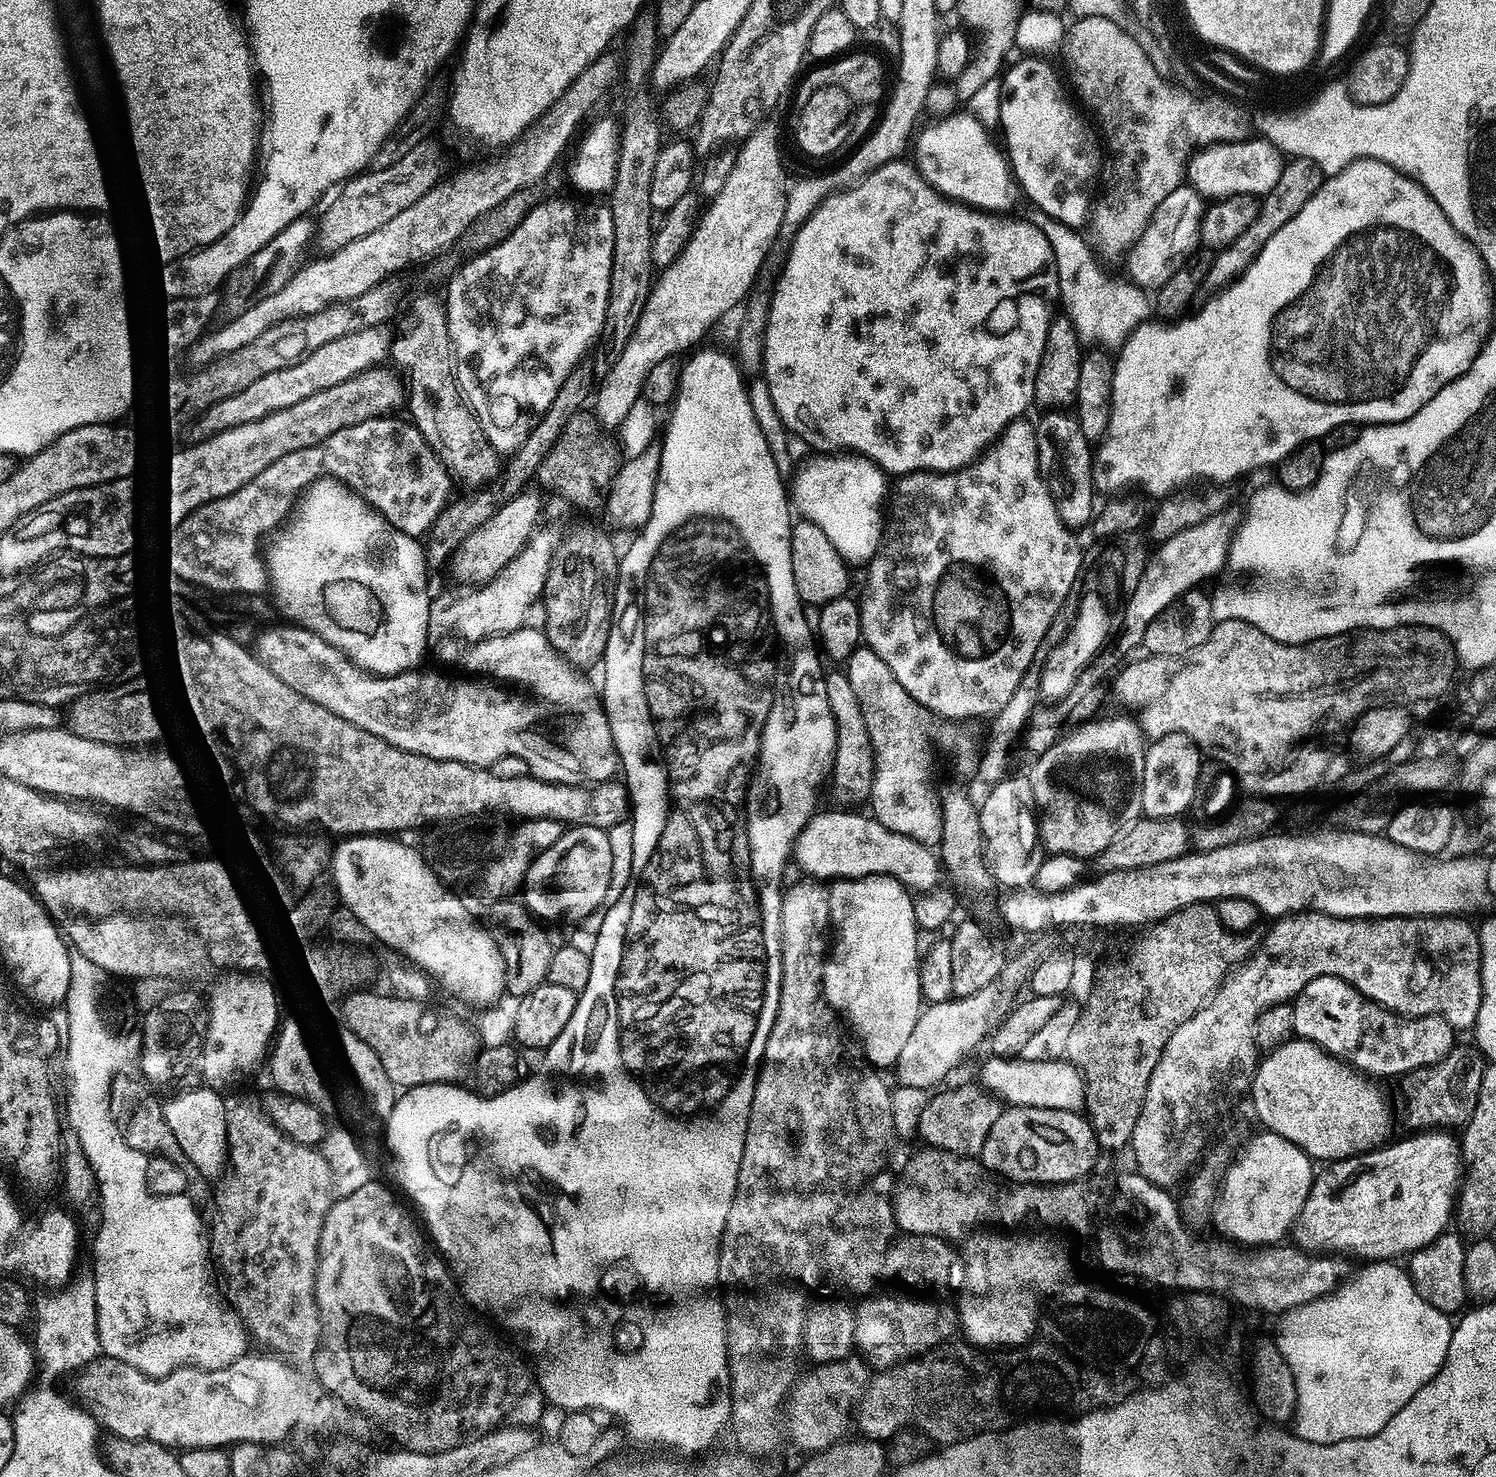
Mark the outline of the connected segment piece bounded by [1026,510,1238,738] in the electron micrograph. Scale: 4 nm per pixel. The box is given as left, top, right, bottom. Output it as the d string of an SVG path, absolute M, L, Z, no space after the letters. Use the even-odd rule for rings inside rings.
M1225 510L1218 516L1211 516L1198 526L1190 526L1178 534L1174 534L1170 539L1163 541L1159 545L1157 552L1151 553L1145 573L1142 574L1138 588L1126 596L1128 605L1122 611L1122 627L1114 642L1101 650L1073 681L1074 686L1067 694L1066 698L1054 705L1041 705L1037 707L1029 717L1026 728L1052 728L1052 734L1059 737L1063 723L1067 721L1069 710L1085 693L1091 688L1105 681L1113 675L1125 663L1126 658L1131 657L1135 648L1139 649L1144 643L1146 628L1158 614L1166 611L1179 596L1185 596L1187 592L1199 589L1203 580L1208 580L1211 576L1219 577L1225 571L1228 563L1228 550L1232 542L1233 535L1238 527L1238 520L1231 516L1231 511ZM1116 642L1116 644L1115 644ZM1128 656L1128 657L1124 657ZM1112 672L1112 673L1111 673Z

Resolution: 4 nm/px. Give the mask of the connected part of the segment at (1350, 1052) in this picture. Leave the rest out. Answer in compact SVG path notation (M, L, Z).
M1337 976L1314 978L1314 982L1306 985L1296 997L1291 1005L1290 1015L1293 1031L1297 1037L1312 1040L1319 1048L1325 1048L1333 1055L1372 1074L1377 1074L1376 1072L1389 1072L1392 1076L1398 1076L1402 1072L1414 1074L1419 1068L1428 1068L1431 1064L1446 1058L1446 1054L1450 1054L1457 1043L1457 1029L1453 1028L1447 1016L1403 1016L1390 1008L1376 1004L1371 998L1363 996L1355 986Z

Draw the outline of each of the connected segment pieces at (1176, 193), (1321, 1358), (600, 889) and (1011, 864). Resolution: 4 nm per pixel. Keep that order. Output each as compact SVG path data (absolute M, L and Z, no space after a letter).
M1181 186L1166 194L1162 206L1158 206L1152 221L1136 240L1127 257L1131 283L1145 290L1160 289L1201 247L1200 225L1204 222L1205 211L1205 197L1191 186Z
M1396 1262L1365 1263L1364 1269L1357 1276L1349 1275L1335 1291L1308 1300L1304 1304L1297 1305L1296 1308L1289 1308L1279 1317L1280 1338L1277 1337L1276 1343L1296 1379L1297 1404L1294 1413L1296 1435L1310 1442L1333 1444L1334 1442L1346 1442L1350 1438L1378 1434L1378 1430L1382 1430L1382 1426L1386 1426L1386 1422L1390 1422L1390 1418L1394 1418L1394 1414L1398 1414L1398 1410L1402 1410L1402 1406L1406 1406L1406 1402L1410 1402L1410 1398L1414 1398L1414 1394L1418 1394L1418 1390L1422 1390L1422 1386L1426 1386L1426 1382L1430 1382L1434 1374L1438 1374L1438 1370L1442 1370L1446 1362L1446 1354L1450 1350L1453 1321L1448 1321L1451 1320L1449 1313L1439 1312L1437 1308L1430 1306L1430 1302L1426 1302L1426 1298L1422 1298L1422 1294L1414 1286L1412 1277L1401 1265L1400 1268L1398 1265L1399 1263Z
M589 824L569 827L554 846L540 852L532 861L526 881L527 891L532 891L537 900L535 911L544 922L558 919L560 912L569 912L576 918L590 915L605 903L610 886L610 838L605 829Z
M1012 774L1005 775L1003 780L998 781L998 783L991 785L987 789L988 797L985 798L984 804L979 805L980 810L980 821L982 822L982 834L984 835L984 859L988 865L989 871L992 873L993 879L1000 885L1000 883L1005 884L1005 889L1008 890L1024 890L1033 883L1034 876L1030 871L1030 864L1028 868L1028 859L1032 856L1032 851L1035 850L1036 844L1041 843L1041 831L1040 831L1040 822L1038 819L1038 809L1036 807L1036 802L1034 798L1034 790L1031 789L1031 782L1027 775L1022 774L1022 776L1012 776Z

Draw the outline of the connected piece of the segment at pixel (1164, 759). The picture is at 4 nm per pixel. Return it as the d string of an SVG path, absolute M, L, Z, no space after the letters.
M1182 732L1166 734L1152 740L1146 756L1144 811L1149 817L1167 816L1180 818L1196 800L1200 788L1200 771L1204 768L1202 749L1191 737Z

